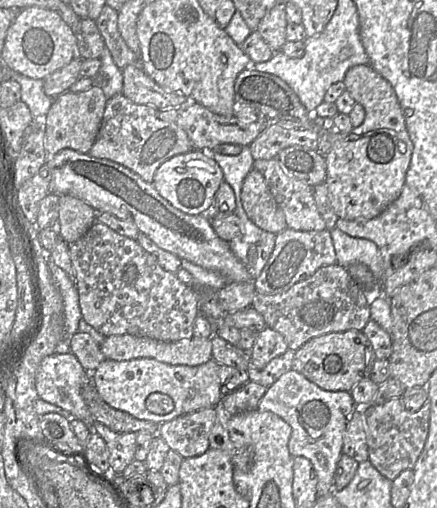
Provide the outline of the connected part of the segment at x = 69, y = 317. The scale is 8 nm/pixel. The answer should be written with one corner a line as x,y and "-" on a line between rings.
52,260
49,261
49,268
52,280
63,298
66,337
70,340
78,332
78,324
82,319
78,291
74,280
56,266

